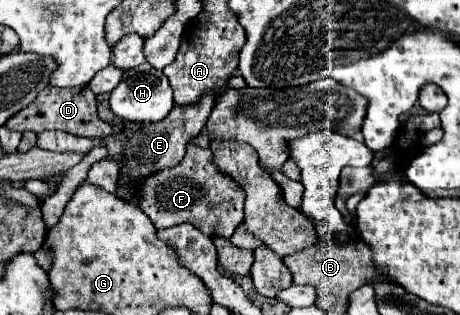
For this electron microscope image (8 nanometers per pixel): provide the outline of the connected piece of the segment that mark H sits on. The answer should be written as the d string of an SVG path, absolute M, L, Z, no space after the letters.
M143 63L137 69L131 69L125 73L121 83L111 91L111 111L129 123L155 123L167 117L167 113L173 109L173 91L163 75L163 71L153 69L149 63Z

